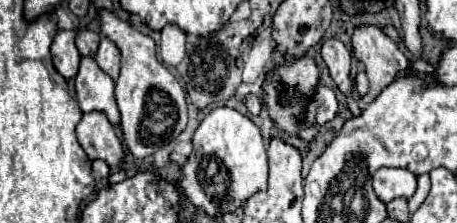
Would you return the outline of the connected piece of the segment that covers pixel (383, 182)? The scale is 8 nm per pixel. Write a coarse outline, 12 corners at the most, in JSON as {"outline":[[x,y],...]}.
{"outline":[[380,168],[374,190],[386,204],[412,198],[416,174],[406,168]]}

